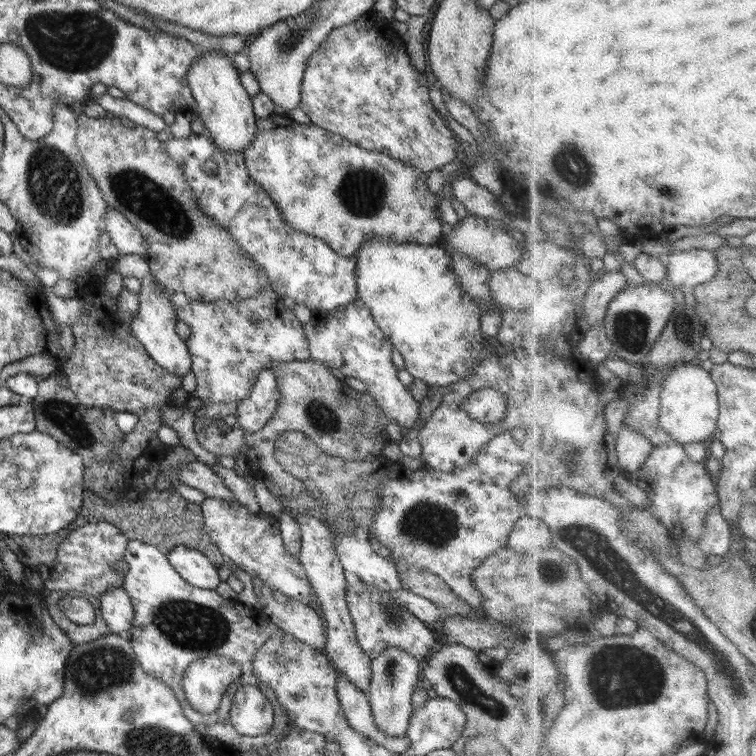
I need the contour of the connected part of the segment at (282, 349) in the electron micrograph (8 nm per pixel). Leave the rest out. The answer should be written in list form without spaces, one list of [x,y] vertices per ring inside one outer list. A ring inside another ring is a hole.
[[[266,288],[256,295],[240,301],[216,300],[198,301],[177,307],[177,317],[190,327],[191,336],[185,341],[192,357],[191,370],[196,375],[196,388],[190,394],[191,400],[183,402],[184,408],[194,411],[194,422],[198,417],[226,418],[228,414],[236,414],[238,404],[250,395],[256,378],[261,370],[272,362],[308,361],[310,357],[309,341],[305,335],[303,324],[284,305],[283,297],[272,288]]]

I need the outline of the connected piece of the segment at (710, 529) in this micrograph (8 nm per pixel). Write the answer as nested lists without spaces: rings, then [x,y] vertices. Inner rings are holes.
[[[720,504],[714,507],[706,518],[706,531],[699,546],[707,555],[726,556],[734,543],[734,528],[722,512]]]

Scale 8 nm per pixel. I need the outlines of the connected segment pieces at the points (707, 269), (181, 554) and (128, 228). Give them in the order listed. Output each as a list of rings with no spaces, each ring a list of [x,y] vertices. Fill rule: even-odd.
[[[703,248],[689,252],[676,251],[667,257],[669,283],[676,288],[692,287],[710,283],[721,272],[721,262],[716,253]]]
[[[176,547],[170,550],[167,557],[176,572],[192,586],[214,590],[222,582],[218,575],[219,566],[200,551]]]
[[[107,206],[105,232],[119,253],[146,256],[147,245],[144,236],[130,223],[122,212]]]

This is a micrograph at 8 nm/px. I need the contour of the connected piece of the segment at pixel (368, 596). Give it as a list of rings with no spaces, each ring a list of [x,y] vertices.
[[[359,579],[356,584],[347,585],[345,599],[355,626],[358,645],[368,653],[370,660],[382,654],[388,646],[402,648],[416,660],[428,660],[428,656],[443,642],[442,638],[438,640],[431,626],[416,618],[410,611],[406,611],[404,606],[396,603],[390,591],[379,589]]]

